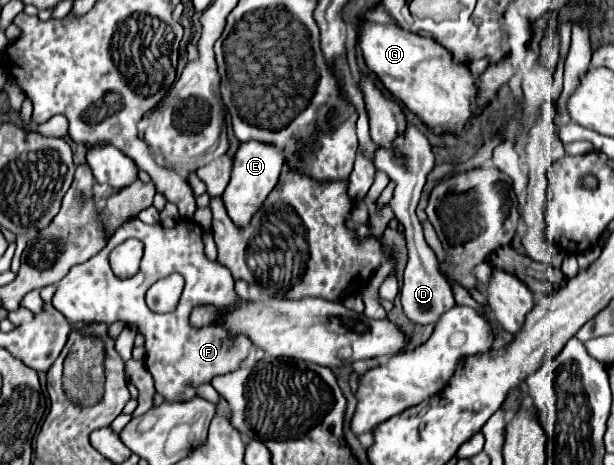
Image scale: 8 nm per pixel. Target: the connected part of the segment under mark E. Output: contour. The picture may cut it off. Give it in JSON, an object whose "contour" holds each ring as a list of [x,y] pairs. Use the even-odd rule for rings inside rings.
{"contour":[[[256,140],[240,144],[240,148],[234,156],[232,178],[230,178],[230,182],[228,182],[228,186],[222,194],[222,200],[226,204],[226,212],[236,226],[246,228],[246,224],[250,224],[254,212],[258,212],[258,208],[262,208],[266,196],[278,184],[282,164],[284,164],[282,152],[276,146],[268,146],[268,144],[262,144],[262,142],[256,142]]]}

